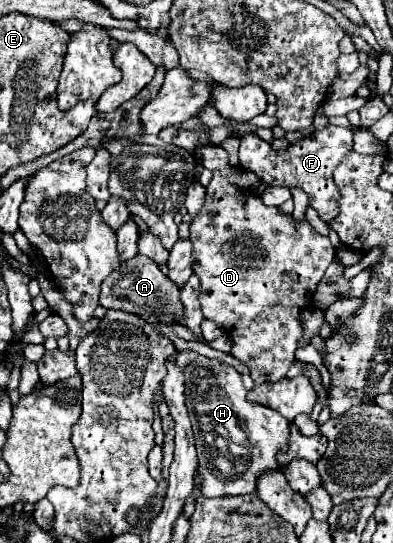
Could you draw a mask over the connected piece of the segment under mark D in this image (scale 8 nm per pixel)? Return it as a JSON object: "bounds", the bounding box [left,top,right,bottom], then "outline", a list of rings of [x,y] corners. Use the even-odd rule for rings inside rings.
{"bounds":[191,173,335,383],"outline":[[[215,173],[207,185],[203,209],[191,221],[193,241],[193,271],[201,279],[199,303],[205,319],[221,325],[231,337],[231,355],[243,361],[255,383],[279,381],[295,363],[295,351],[303,337],[301,315],[313,305],[313,293],[335,257],[335,247],[327,235],[317,233],[307,219],[295,221],[293,215],[267,207],[259,195],[231,185],[227,177]]]}

